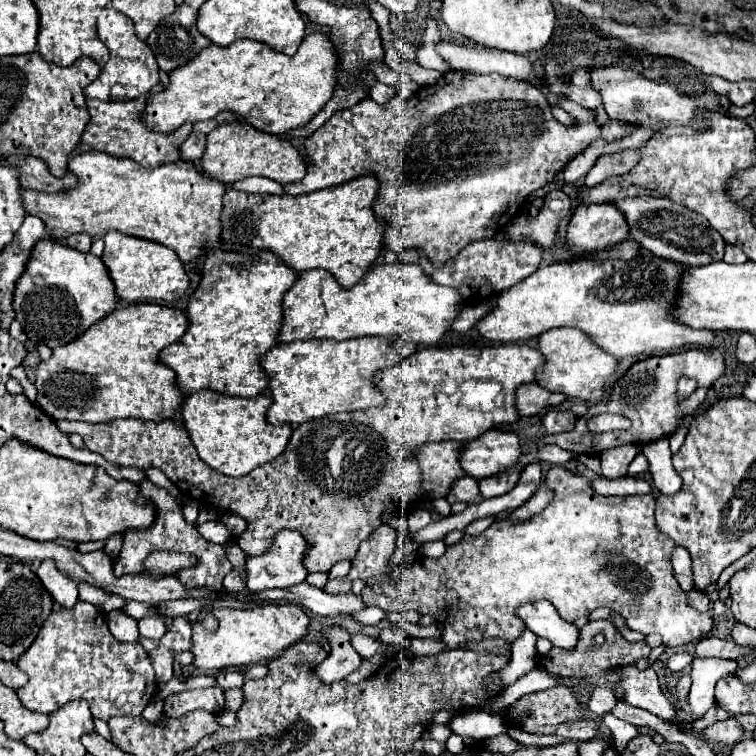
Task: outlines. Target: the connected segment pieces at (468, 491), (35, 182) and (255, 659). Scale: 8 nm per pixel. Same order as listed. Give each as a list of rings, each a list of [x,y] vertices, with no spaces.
[[[464,476],[464,478],[456,480],[456,486],[452,486],[446,500],[450,504],[454,504],[454,502],[474,502],[478,498],[478,494],[480,494],[478,492],[478,482],[474,478]]]
[[[10,156],[6,162],[16,164],[20,168],[20,174],[22,174],[20,182],[24,188],[32,188],[40,192],[64,192],[64,190],[72,190],[74,186],[78,186],[76,174],[68,172],[64,178],[56,178],[50,174],[46,162],[40,158],[28,156],[24,160],[18,156]]]
[[[266,604],[254,608],[214,608],[200,612],[192,626],[194,666],[216,670],[220,666],[252,666],[278,658],[286,648],[308,634],[310,618],[296,604]]]

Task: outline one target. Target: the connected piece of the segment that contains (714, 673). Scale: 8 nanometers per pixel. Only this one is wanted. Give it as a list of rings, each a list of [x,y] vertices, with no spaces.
[[[696,660],[692,664],[692,688],[688,694],[688,706],[692,718],[702,718],[716,702],[714,702],[714,686],[724,674],[732,674],[736,670],[734,660]]]

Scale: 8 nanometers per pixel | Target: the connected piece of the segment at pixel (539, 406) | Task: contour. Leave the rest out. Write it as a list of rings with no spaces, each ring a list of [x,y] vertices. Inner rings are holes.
[[[538,382],[524,384],[516,390],[516,404],[520,410],[520,416],[536,416],[542,410],[550,410],[554,406],[560,406],[568,398],[560,392],[550,392],[542,388]]]

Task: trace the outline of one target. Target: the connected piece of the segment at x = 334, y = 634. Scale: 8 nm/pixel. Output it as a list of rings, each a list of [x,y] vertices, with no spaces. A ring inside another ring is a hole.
[[[332,628],[326,632],[330,640],[330,654],[328,658],[316,666],[316,678],[322,684],[332,684],[344,680],[350,672],[356,672],[362,664],[362,658],[350,646],[350,634],[342,628]]]

